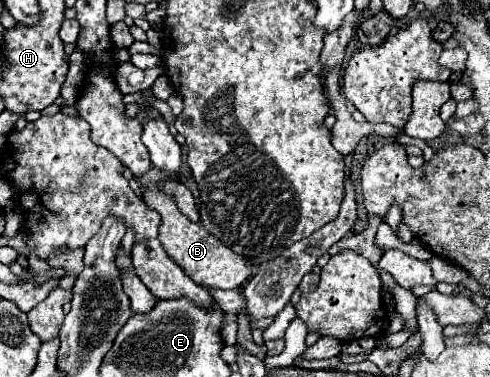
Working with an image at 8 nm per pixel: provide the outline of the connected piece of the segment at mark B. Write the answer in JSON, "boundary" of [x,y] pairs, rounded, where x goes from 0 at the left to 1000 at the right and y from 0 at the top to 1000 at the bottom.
{"boundary":[[[308,448],[304,459],[284,469],[284,485],[296,496],[292,528],[304,549],[312,549],[329,570],[329,602],[324,602],[324,639],[337,660],[337,671],[410,761],[439,761],[439,767],[484,767],[492,751],[500,751],[512,735],[512,714],[504,708],[500,687],[484,671],[476,671],[467,655],[451,650],[443,629],[435,629],[422,607],[414,607],[406,592],[386,586],[357,544],[357,533],[320,507],[320,485],[337,480],[337,459],[320,459]]]}

